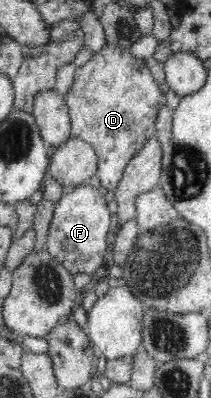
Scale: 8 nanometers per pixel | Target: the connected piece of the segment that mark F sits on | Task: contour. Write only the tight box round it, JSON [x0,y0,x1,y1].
[46,185,111,277]

